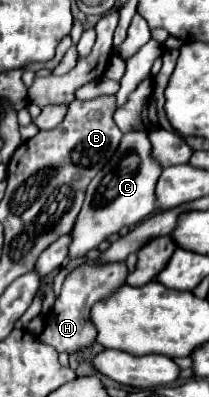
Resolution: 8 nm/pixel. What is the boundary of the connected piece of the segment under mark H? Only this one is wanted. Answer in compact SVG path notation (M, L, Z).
M87 260L85 264L81 264L79 268L75 268L61 286L61 294L55 300L49 316L45 316L45 328L39 336L39 340L43 344L53 346L59 354L67 352L67 354L77 354L79 350L91 348L97 336L97 330L93 328L93 324L89 324L89 312L91 306L97 300L103 300L105 296L113 294L113 290L117 290L121 284L125 284L125 276L127 276L127 264L125 262L113 262L113 264L95 264L93 260Z

